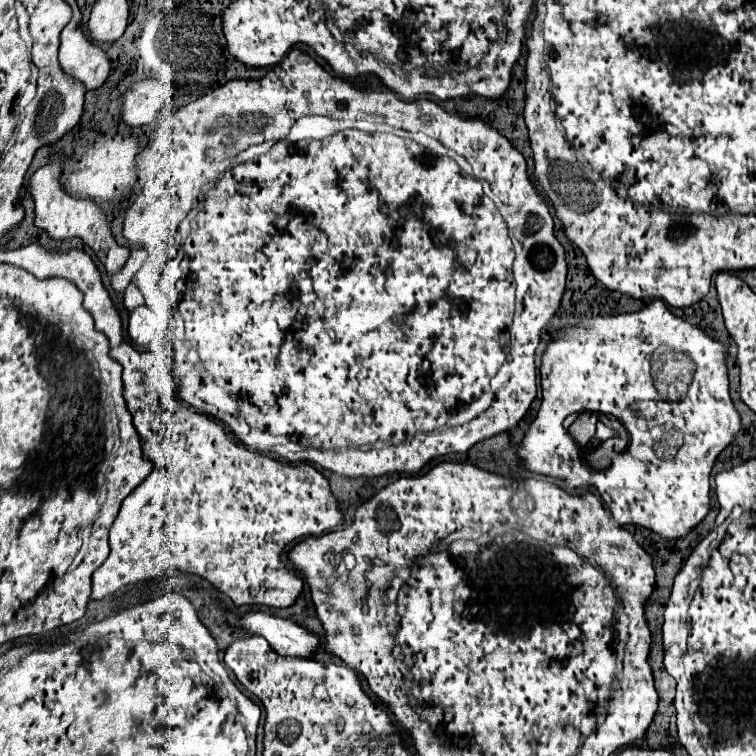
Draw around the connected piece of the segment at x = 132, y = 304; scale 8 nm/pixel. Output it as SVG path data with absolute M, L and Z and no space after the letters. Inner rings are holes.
M130 284L130 286L126 288L126 292L124 292L124 306L126 306L128 310L134 310L134 308L138 308L138 306L142 306L142 304L144 304L142 292L140 292L134 284Z

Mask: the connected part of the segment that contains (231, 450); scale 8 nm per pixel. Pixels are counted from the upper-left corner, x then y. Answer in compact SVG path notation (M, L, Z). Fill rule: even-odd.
M126 344L124 346L116 346L110 350L110 356L114 360L118 360L124 366L124 400L128 406L128 412L132 414L134 426L142 438L142 446L144 446L144 456L154 464L152 474L122 502L120 514L116 518L116 522L110 528L110 556L108 560L94 572L92 576L92 600L102 600L114 592L118 592L120 588L128 586L128 584L136 584L136 582L144 582L150 580L158 580L168 578L175 572L182 574L190 574L190 576L198 576L208 580L218 592L226 594L234 606L244 606L244 604L262 604L262 606L272 606L272 608L288 608L296 602L296 598L300 596L304 582L300 578L300 574L296 574L292 568L288 568L288 564L284 562L284 546L288 546L290 542L298 540L298 538L306 538L306 536L316 536L316 534L324 534L330 532L332 528L340 526L344 522L344 514L340 510L340 504L336 500L336 496L330 490L328 480L312 466L312 464L288 464L288 462L280 462L274 458L268 458L260 452L248 450L246 446L240 446L236 442L232 442L226 432L224 426L218 424L216 420L196 412L196 410L182 410L180 402L176 398L176 388L174 388L174 378L172 378L172 358L170 356L156 356L152 352L138 352L134 346Z

